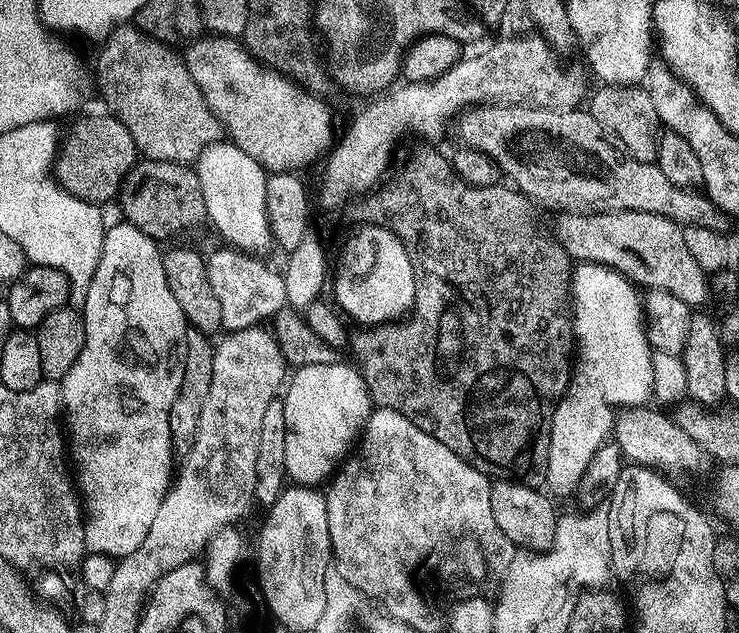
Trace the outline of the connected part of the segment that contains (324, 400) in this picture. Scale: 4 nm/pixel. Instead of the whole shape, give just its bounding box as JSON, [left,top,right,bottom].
[282,362,374,486]

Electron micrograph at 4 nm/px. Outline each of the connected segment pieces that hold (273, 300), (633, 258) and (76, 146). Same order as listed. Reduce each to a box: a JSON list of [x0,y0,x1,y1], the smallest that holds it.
[[206,247,288,333],[555,210,709,306],[54,114,138,206]]

